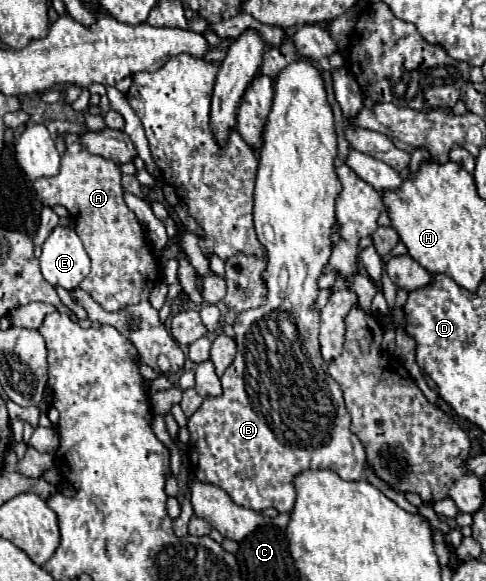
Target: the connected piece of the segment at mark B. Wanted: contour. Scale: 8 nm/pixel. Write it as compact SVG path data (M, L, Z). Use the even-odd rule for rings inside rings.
M294 61L290 63L280 77L274 81L274 103L272 111L268 115L266 127L264 127L264 145L260 149L260 163L258 163L258 179L256 179L256 191L254 191L254 227L258 241L266 249L266 269L264 269L264 285L266 285L266 303L238 313L234 321L234 331L236 331L236 357L232 365L226 369L226 373L220 377L222 381L222 395L218 397L206 397L200 409L192 415L192 435L190 435L190 463L194 469L194 475L202 483L212 483L220 489L224 489L236 505L242 505L246 509L262 511L268 507L278 509L280 513L286 513L292 509L296 500L296 491L292 483L292 477L300 473L302 469L330 469L338 473L344 481L360 481L364 479L364 463L366 463L366 453L358 437L350 431L350 413L344 405L342 399L342 389L340 385L328 375L328 363L324 363L324 357L320 355L320 343L318 343L318 333L320 333L320 313L314 309L316 307L316 297L320 293L318 289L318 279L322 277L322 271L330 259L332 253L332 231L336 225L336 199L342 191L342 185L336 177L334 171L334 157L336 157L336 133L334 133L334 119L332 119L332 109L326 101L326 91L320 73L306 61Z

